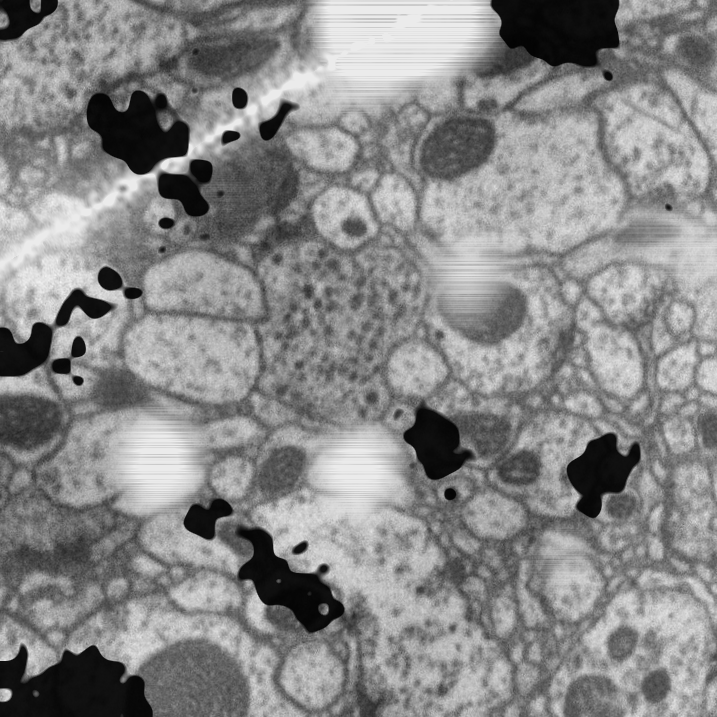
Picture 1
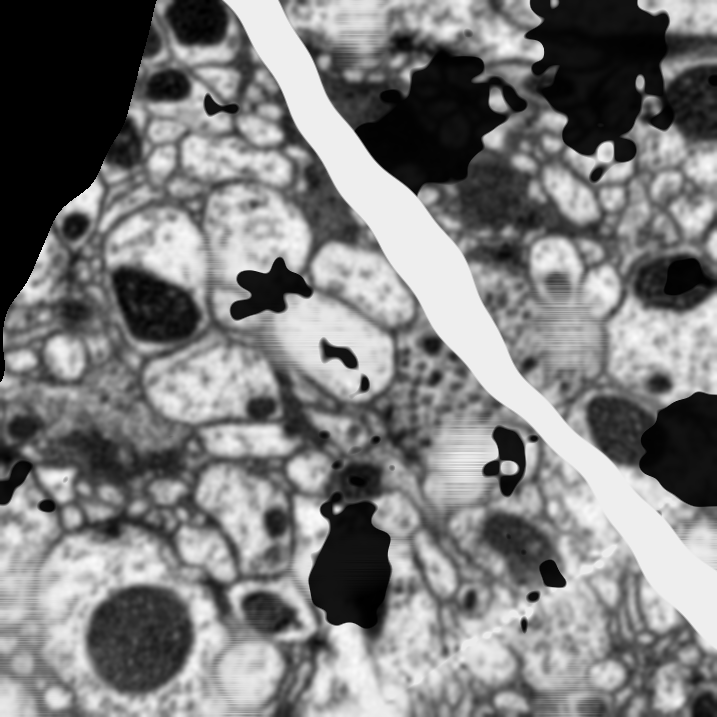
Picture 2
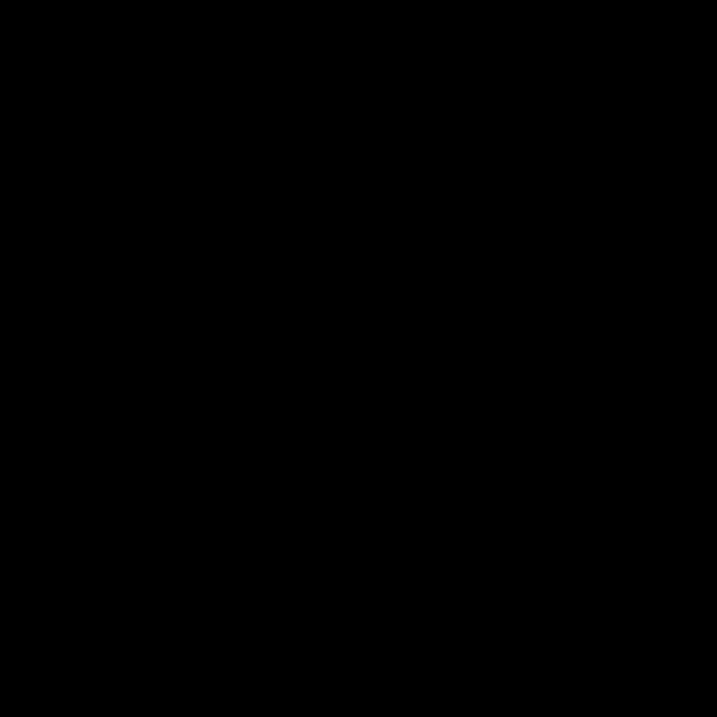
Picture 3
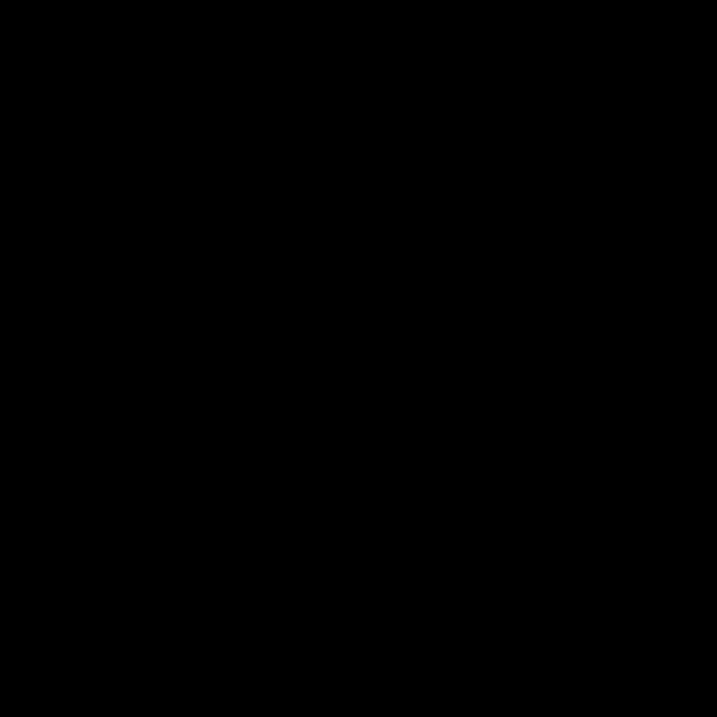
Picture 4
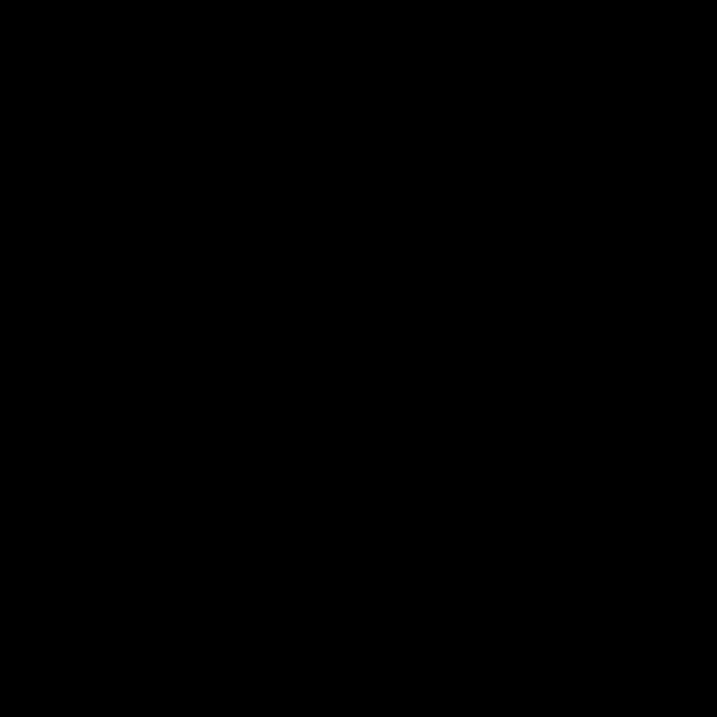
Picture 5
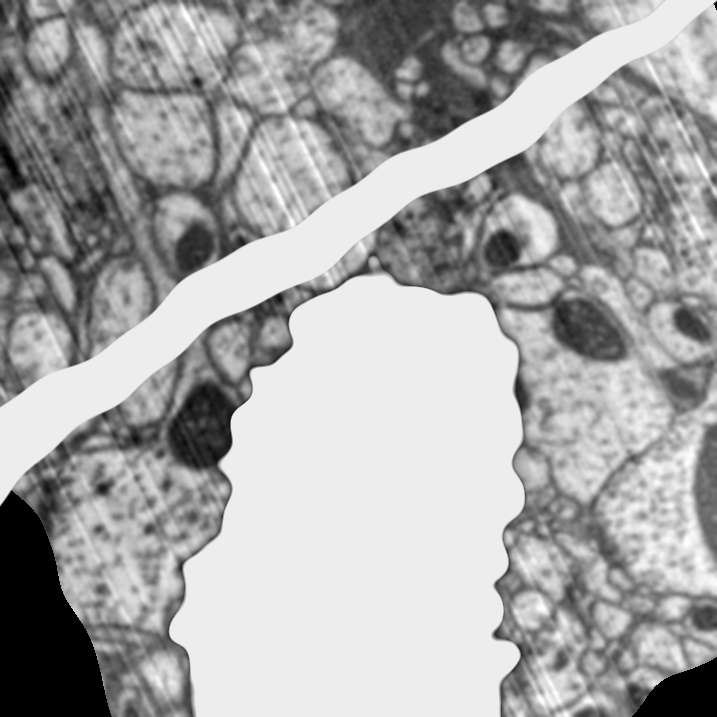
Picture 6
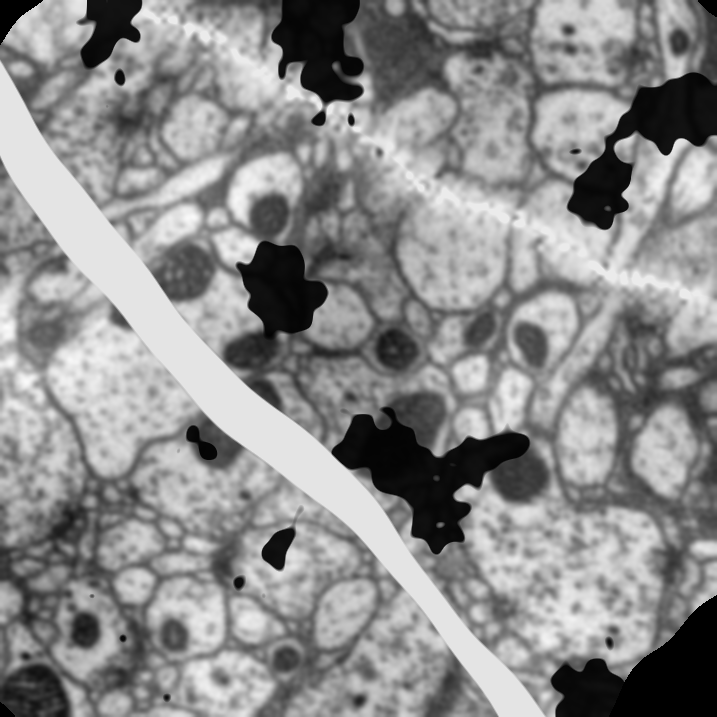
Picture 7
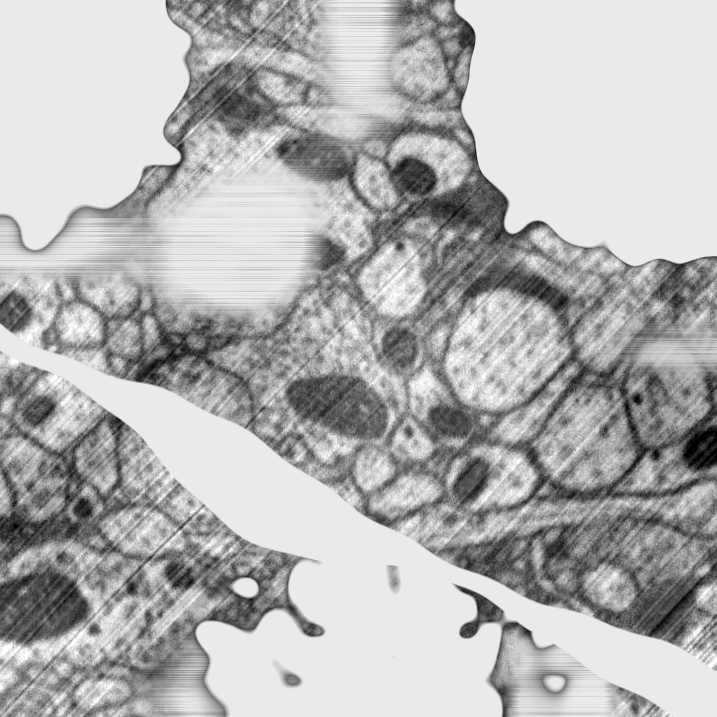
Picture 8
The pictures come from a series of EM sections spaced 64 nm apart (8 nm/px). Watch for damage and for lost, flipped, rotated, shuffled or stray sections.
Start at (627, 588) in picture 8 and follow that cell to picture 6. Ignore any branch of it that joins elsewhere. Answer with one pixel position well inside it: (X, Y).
(40, 207)

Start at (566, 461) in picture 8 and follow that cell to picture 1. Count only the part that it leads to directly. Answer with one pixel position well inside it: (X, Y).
(105, 452)

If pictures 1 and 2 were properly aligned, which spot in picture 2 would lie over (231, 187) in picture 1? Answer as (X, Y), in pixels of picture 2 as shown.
(485, 190)

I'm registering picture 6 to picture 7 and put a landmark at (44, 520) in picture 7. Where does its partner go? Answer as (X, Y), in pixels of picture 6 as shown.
(625, 553)

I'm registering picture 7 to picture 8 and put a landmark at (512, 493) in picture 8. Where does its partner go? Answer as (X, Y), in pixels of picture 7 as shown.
(567, 329)

